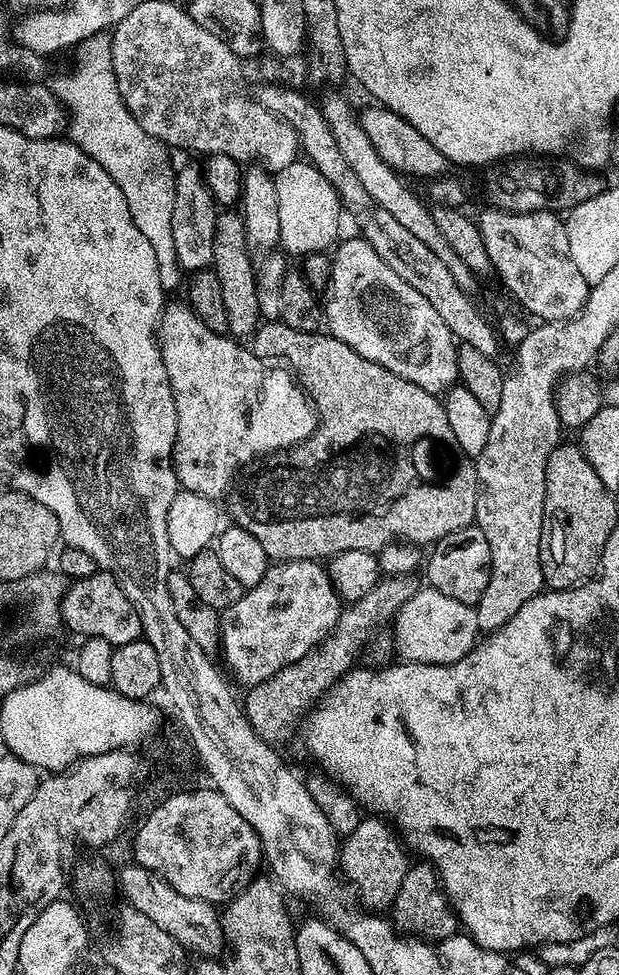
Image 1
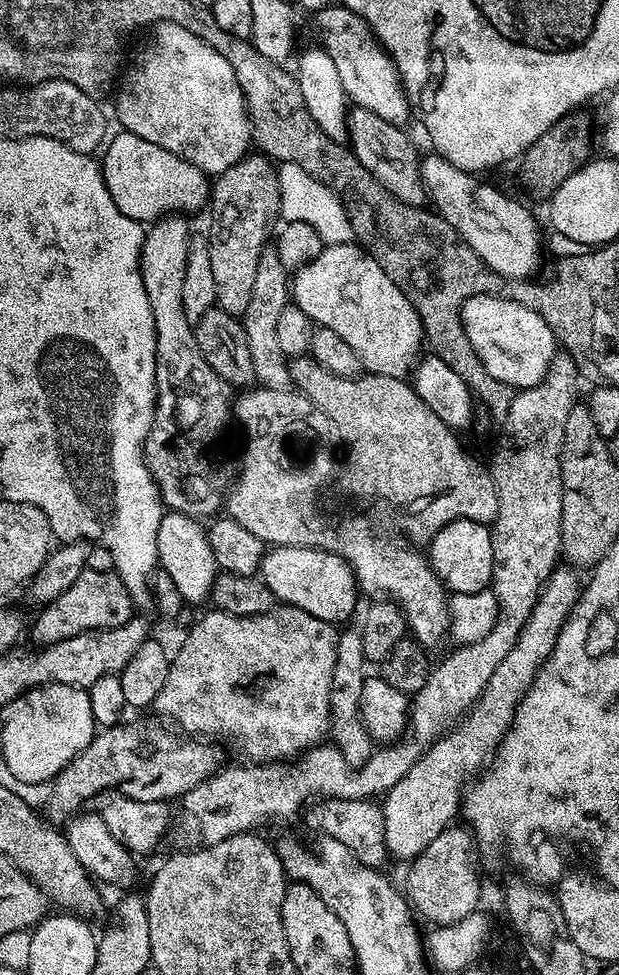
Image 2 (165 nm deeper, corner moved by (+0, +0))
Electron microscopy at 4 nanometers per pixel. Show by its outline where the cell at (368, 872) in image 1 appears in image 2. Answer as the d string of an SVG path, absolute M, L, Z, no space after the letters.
M557 566L549 574L540 597L536 599L530 618L522 626L514 642L514 650L502 658L498 670L490 674L490 682L482 690L480 699L468 709L466 715L440 739L425 748L424 753L410 766L406 778L397 782L382 797L384 809L384 841L389 857L394 861L415 860L442 830L457 819L462 808L466 785L491 761L502 738L508 733L517 706L530 690L538 670L551 656L558 634L580 599L581 573L572 566Z

